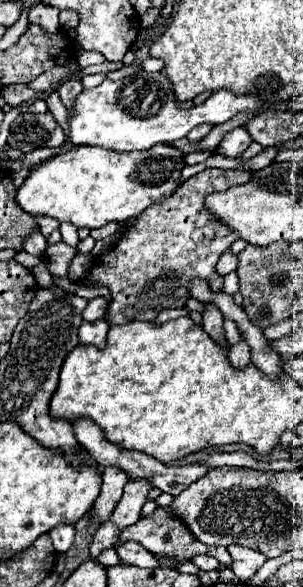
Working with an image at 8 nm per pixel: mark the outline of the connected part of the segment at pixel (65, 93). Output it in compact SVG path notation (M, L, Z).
M66 80L66 82L58 88L58 94L60 94L60 98L62 98L62 102L64 102L66 108L70 108L72 100L74 100L80 92L82 92L80 80Z

